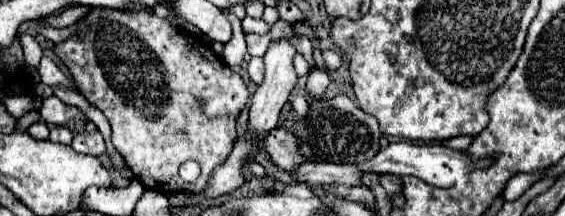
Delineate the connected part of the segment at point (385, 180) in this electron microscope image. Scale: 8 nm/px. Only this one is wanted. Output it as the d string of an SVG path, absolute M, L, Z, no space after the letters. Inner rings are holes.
M386 174L386 176L380 176L380 182L382 182L382 186L386 188L386 192L388 192L390 196L402 190L402 184L400 184L400 178L398 178L398 176Z

